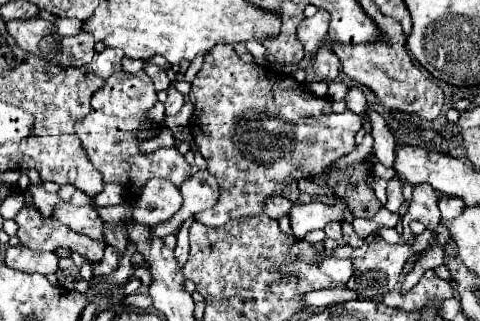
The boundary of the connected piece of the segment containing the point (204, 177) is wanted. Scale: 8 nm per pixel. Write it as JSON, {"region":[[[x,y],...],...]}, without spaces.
{"region":[[[199,170],[197,174],[193,174],[187,182],[181,184],[179,190],[183,196],[183,206],[179,208],[179,212],[175,212],[175,216],[171,216],[171,220],[165,220],[163,224],[155,224],[151,228],[154,238],[165,238],[169,234],[175,236],[185,220],[213,208],[219,198],[217,180],[207,170]]]}

